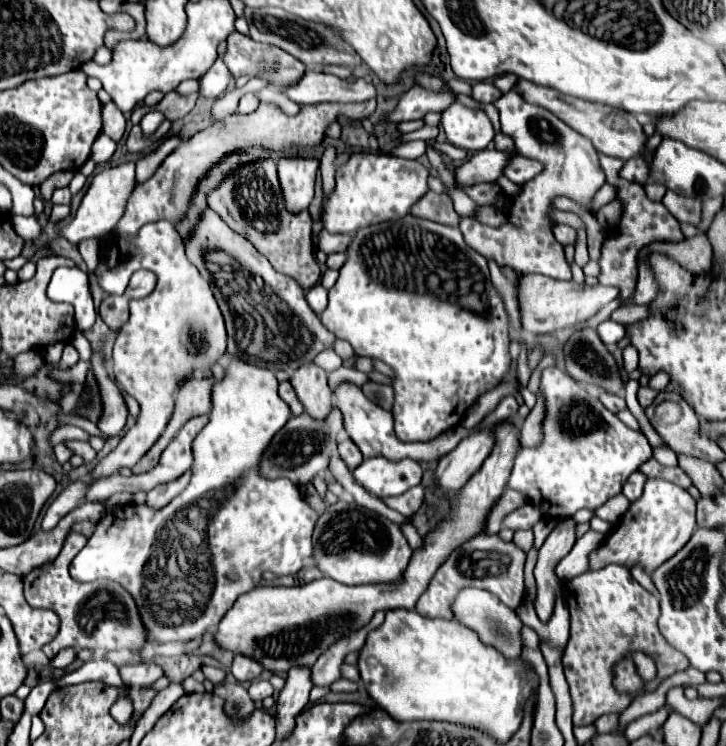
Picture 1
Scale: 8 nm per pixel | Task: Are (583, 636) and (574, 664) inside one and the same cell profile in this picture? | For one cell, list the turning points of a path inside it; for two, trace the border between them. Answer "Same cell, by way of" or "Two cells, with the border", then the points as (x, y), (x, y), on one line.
Same cell, by way of (581, 650)

